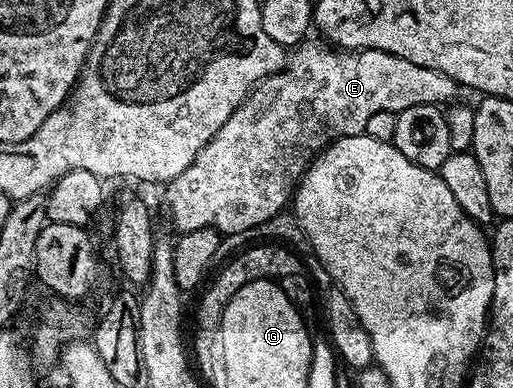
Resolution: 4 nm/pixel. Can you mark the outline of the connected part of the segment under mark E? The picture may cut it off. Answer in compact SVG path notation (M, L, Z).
M302 42L288 53L285 67L261 81L244 102L219 126L219 134L199 150L195 162L164 185L165 208L178 233L216 228L222 234L251 230L286 211L309 165L335 140L360 136L367 118L380 112L402 112L407 106L448 106L458 99L459 86L439 70L415 66L407 58L383 50L346 50L328 43Z

